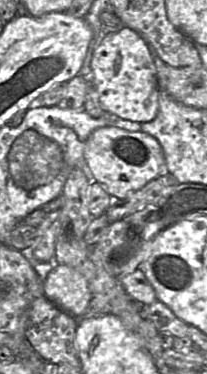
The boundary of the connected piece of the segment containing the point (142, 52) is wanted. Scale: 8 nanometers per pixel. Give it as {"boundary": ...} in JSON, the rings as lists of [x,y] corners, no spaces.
{"boundary":[[[122,26],[119,31],[104,35],[91,58],[91,83],[102,107],[118,117],[139,123],[152,121],[159,108],[157,70],[149,45],[136,31]]]}

